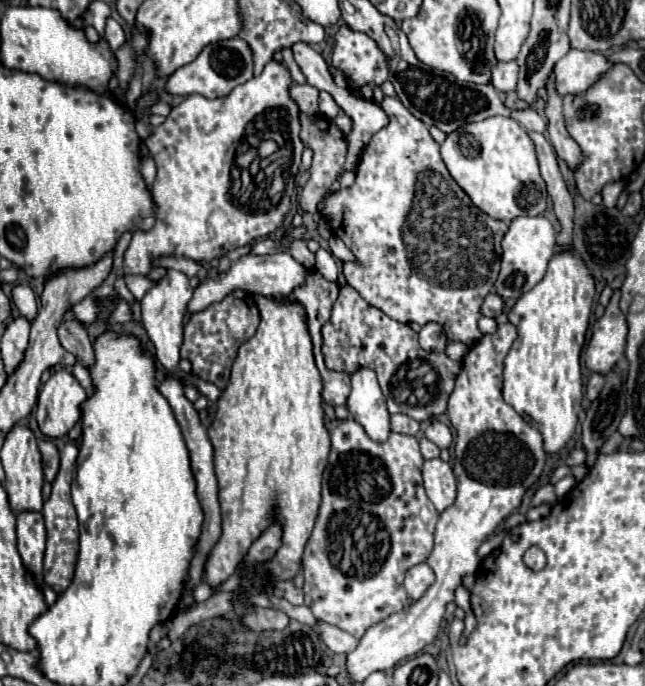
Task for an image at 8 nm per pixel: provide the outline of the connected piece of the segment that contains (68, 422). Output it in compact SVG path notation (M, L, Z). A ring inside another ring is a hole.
M56 370L38 396L36 420L42 434L62 438L80 420L80 404L86 400L84 388L66 370Z

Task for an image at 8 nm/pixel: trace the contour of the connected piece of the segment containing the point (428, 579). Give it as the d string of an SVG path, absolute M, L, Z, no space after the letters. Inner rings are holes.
M418 564L406 572L406 592L412 600L418 600L424 596L426 588L434 582L434 572L428 564Z

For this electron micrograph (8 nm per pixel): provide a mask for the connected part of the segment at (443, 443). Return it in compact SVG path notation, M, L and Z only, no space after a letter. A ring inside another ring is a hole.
M432 420L432 424L426 430L426 438L432 440L438 448L448 448L452 444L452 432L450 432L450 428L446 424L438 422L438 420Z

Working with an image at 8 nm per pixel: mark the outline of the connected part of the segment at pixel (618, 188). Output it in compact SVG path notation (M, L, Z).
M620 180L620 182L606 184L606 186L602 188L602 202L604 202L606 208L614 208L614 206L616 206L618 196L620 196L620 192L624 190L624 186L626 186L626 184Z

